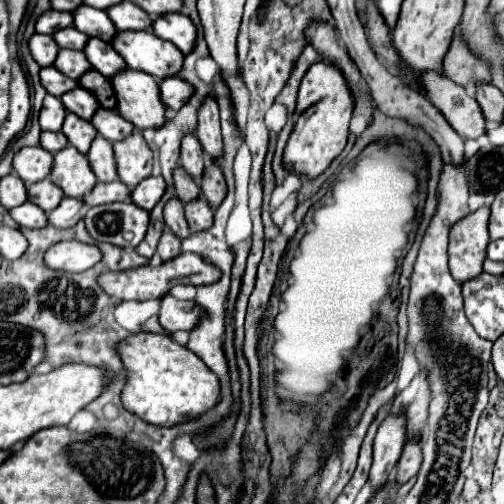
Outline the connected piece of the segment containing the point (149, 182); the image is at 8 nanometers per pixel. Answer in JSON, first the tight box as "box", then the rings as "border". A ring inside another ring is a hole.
{"box":[132,176,166,210],"border":[[[150,176],[136,186],[132,192],[132,202],[144,210],[152,210],[166,192],[166,182],[162,176]]]}

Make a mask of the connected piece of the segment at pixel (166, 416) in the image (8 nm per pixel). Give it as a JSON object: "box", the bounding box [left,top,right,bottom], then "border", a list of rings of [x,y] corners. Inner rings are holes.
{"box":[118,332,220,426],"border":[[[138,332],[120,342],[118,352],[124,368],[128,370],[128,382],[122,390],[122,404],[154,426],[174,426],[200,418],[220,402],[218,376],[186,346],[174,342],[166,334]]]}

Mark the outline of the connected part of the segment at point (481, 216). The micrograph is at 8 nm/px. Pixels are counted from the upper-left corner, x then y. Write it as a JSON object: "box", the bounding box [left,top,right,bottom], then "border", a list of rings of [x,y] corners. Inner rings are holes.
{"box":[450,206,490,284],"border":[[[482,206],[456,222],[450,230],[450,272],[460,284],[478,278],[484,272],[482,264],[486,260],[486,246],[490,242],[488,216],[490,208]]]}

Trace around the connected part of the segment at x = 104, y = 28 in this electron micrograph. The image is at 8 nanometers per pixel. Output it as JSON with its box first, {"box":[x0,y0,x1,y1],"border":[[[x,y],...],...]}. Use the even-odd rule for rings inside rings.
{"box":[74,6,116,42],"border":[[[80,6],[74,12],[74,28],[88,36],[96,36],[104,42],[110,42],[112,34],[116,34],[116,26],[112,26],[112,20],[104,10],[96,10],[90,6]]]}

